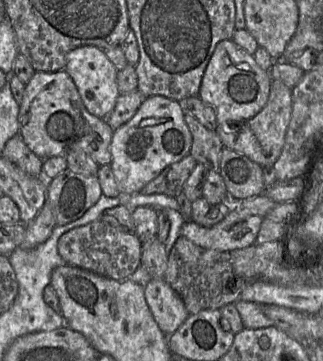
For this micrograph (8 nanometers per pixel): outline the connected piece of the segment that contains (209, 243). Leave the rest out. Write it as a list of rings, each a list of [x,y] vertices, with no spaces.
[[[232,208],[222,221],[212,227],[202,227],[194,222],[185,222],[180,230],[183,236],[205,249],[232,251],[255,243],[262,217]]]

